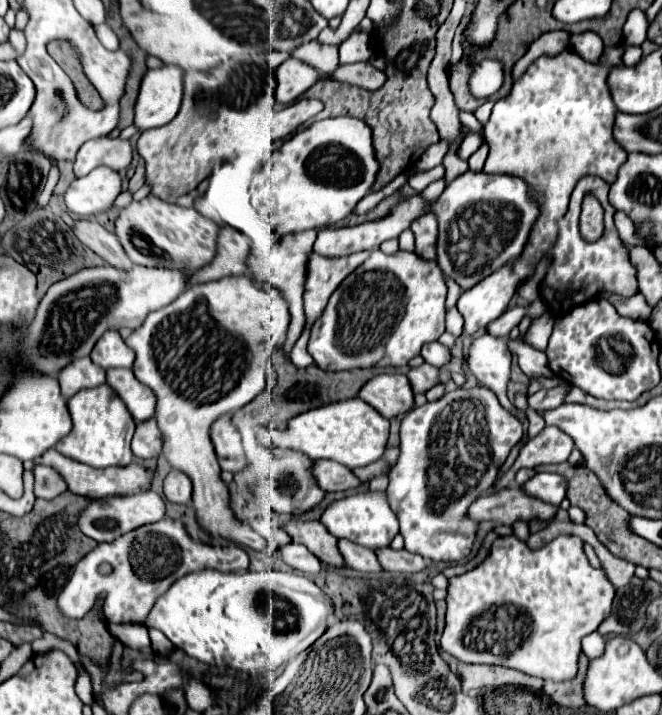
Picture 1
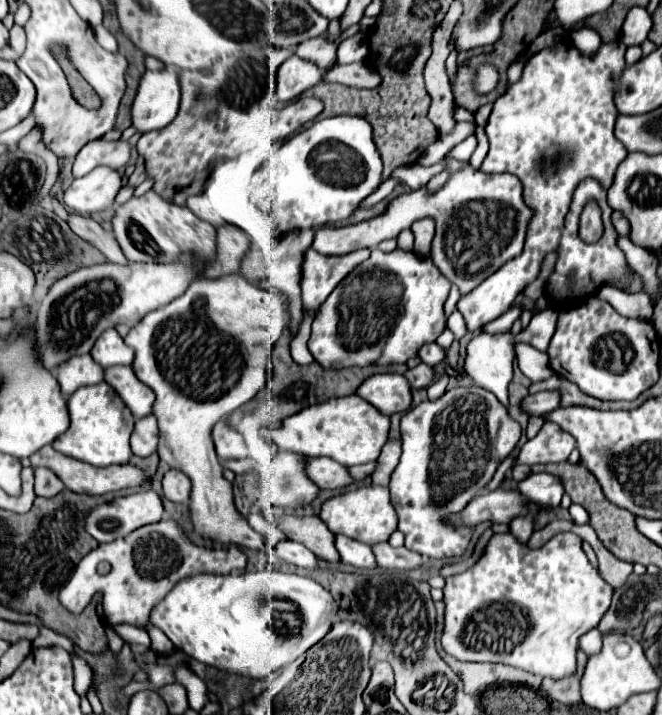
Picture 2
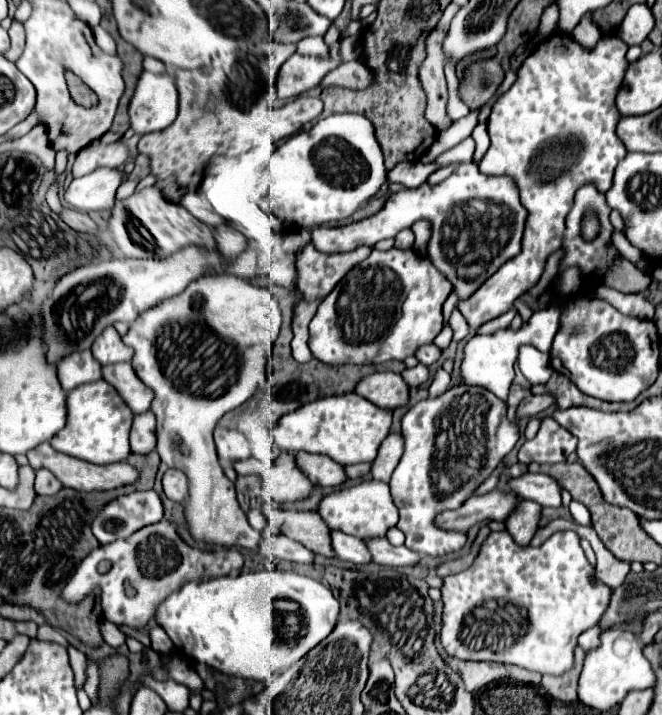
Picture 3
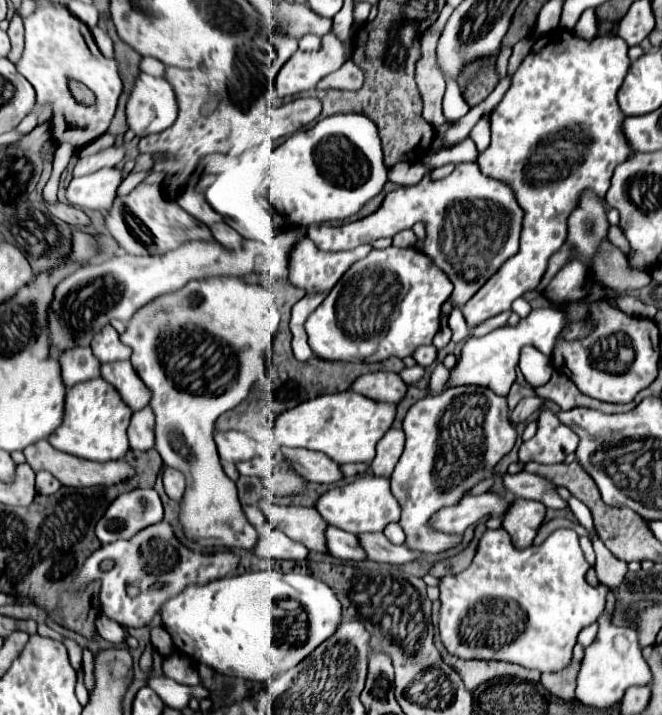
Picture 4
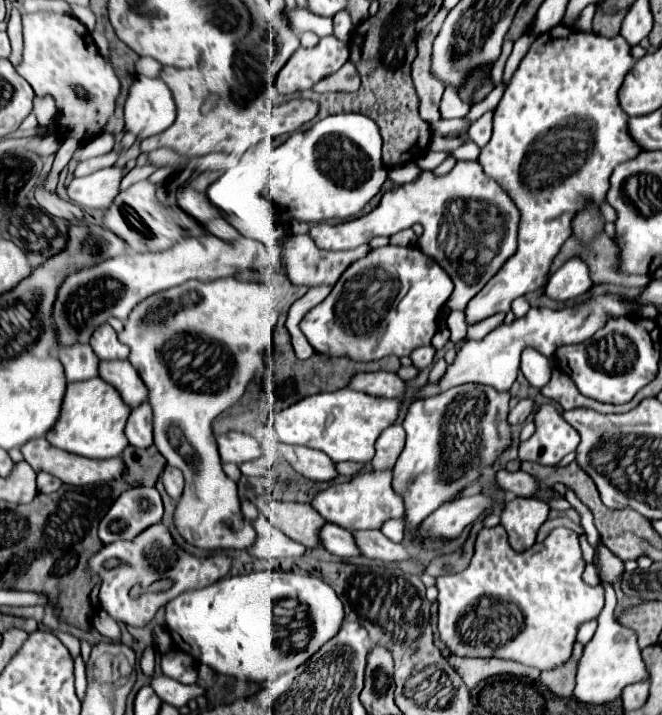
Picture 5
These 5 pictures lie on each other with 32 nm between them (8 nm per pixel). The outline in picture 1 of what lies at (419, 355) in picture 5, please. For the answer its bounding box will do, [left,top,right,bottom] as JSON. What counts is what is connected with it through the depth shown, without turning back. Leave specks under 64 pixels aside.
[422,340,452,368]

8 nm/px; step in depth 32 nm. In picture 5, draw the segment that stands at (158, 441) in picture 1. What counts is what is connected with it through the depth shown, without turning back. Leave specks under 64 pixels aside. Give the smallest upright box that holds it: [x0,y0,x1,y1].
[126,404,154,448]

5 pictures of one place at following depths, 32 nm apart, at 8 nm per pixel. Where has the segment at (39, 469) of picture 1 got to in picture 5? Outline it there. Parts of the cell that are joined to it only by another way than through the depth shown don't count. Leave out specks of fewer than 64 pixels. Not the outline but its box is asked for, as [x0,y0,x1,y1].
[38,472,62,494]

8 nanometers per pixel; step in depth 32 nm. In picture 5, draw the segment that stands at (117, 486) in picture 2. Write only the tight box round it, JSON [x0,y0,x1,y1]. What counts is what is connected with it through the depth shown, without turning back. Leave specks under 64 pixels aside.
[20,438,126,486]

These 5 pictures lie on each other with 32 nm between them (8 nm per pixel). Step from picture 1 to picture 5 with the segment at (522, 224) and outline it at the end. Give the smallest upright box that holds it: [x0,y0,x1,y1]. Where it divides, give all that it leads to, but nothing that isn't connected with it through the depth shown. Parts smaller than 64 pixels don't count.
[308,162,518,310]

